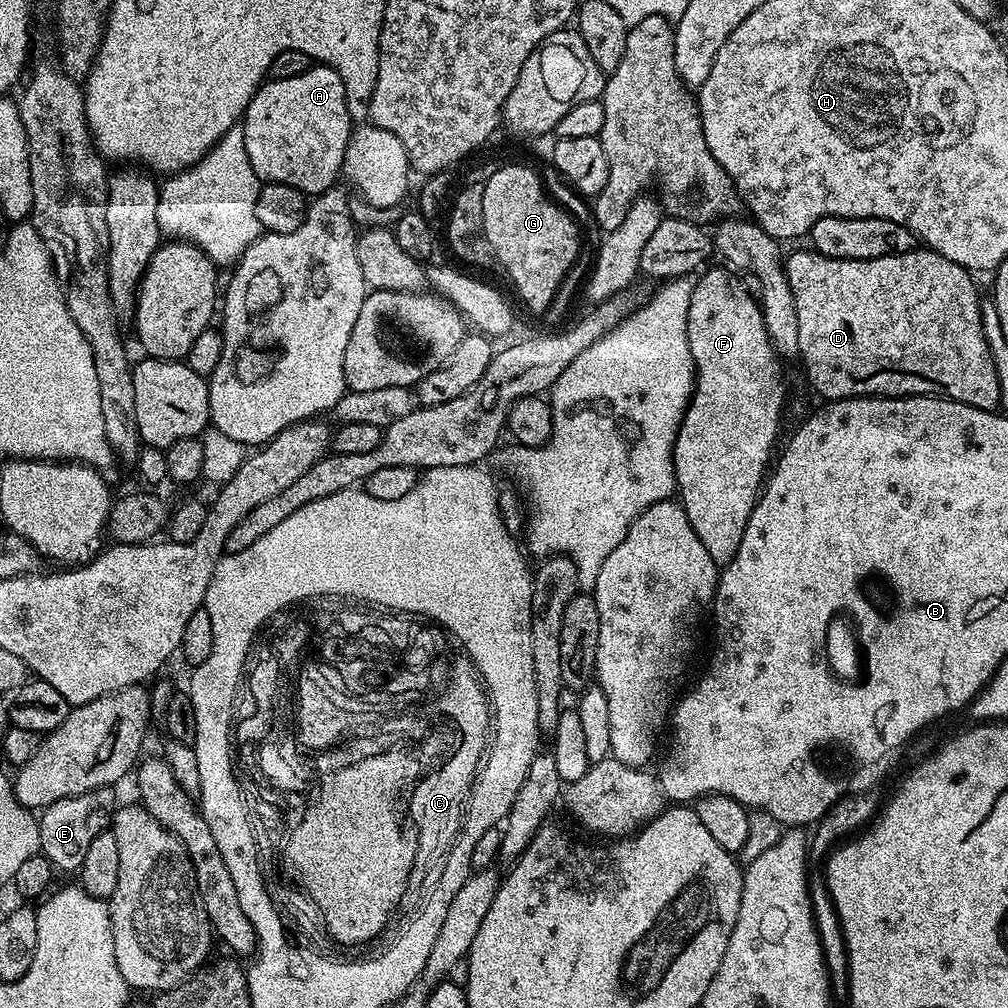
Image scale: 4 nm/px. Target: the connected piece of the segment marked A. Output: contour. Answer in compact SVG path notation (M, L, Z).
M316 64L302 74L294 74L294 78L269 79L261 84L254 98L250 98L250 106L246 106L242 127L250 166L254 166L254 174L261 182L294 186L294 190L315 198L337 183L344 167L346 146L354 131L354 121L348 112L342 78L325 64Z

